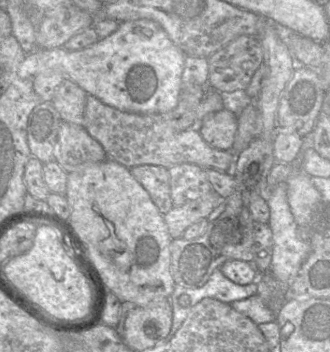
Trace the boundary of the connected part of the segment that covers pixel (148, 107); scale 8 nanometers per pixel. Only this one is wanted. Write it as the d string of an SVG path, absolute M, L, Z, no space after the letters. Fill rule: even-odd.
M138 19L121 22L112 34L81 50L71 51L64 47L35 49L27 54L21 63L17 78L33 79L43 71L59 70L65 78L75 82L88 95L118 110L142 114L170 113L181 98L185 59L186 55L170 40L158 23L149 19Z

